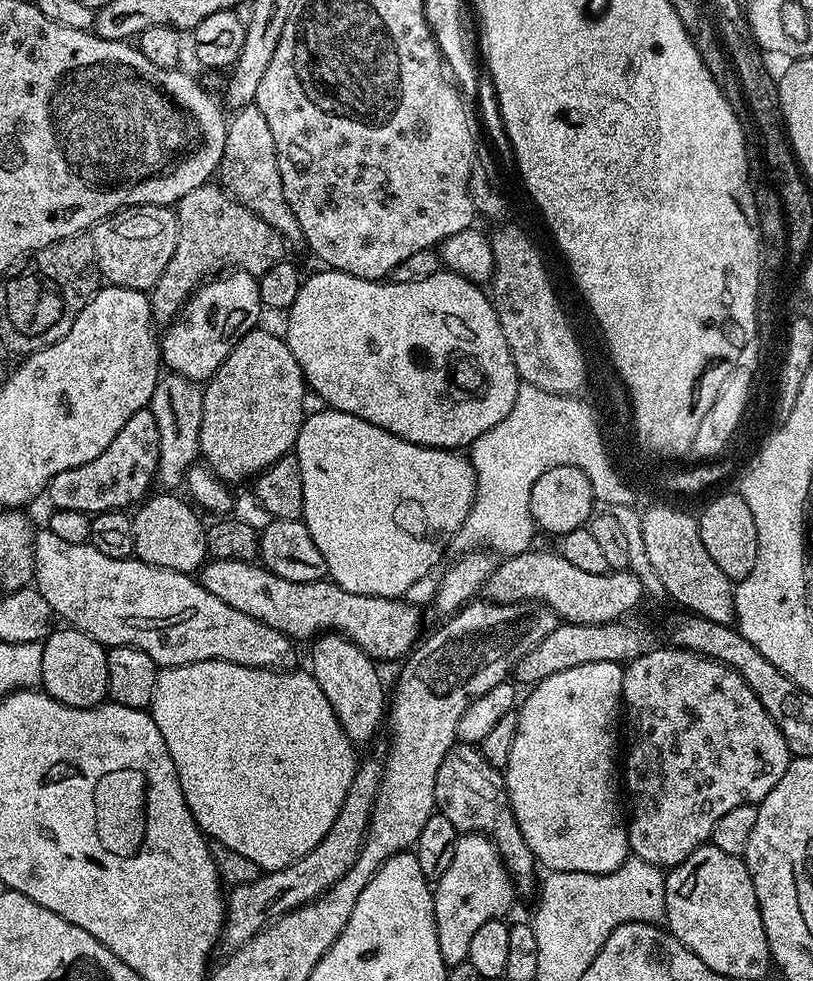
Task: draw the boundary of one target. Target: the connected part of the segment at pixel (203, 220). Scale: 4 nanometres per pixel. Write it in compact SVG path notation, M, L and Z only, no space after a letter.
M209 182L198 186L198 190L190 190L186 198L175 204L174 211L178 226L174 258L170 258L162 278L150 290L152 318L157 325L167 326L177 319L189 296L213 274L239 270L259 278L270 266L285 259L284 237L219 183Z

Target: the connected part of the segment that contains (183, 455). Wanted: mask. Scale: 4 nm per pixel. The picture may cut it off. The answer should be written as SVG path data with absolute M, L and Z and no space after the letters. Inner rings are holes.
M168 372L161 375L160 381L154 386L151 410L154 414L154 422L158 422L158 466L156 467L156 479L162 484L163 489L174 490L187 478L188 471L201 459L200 455L200 431L202 430L202 398L204 393L201 385L194 380L187 380L177 372Z

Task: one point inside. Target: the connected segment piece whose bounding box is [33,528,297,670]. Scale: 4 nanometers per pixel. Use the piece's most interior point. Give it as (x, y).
(169, 615)

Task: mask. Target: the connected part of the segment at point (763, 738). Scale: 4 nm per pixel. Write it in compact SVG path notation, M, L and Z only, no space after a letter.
M657 646L652 651L628 661L624 668L624 698L622 701L623 707L625 709L628 707L628 753L624 756L624 764L622 760L622 772L624 768L624 780L628 783L628 796L632 799L632 816L630 812L626 820L628 847L635 859L655 864L661 870L676 868L686 858L690 858L690 854L694 854L694 850L709 843L714 826L717 824L718 818L722 818L722 814L734 810L734 806L759 804L762 798L766 798L766 794L770 794L770 790L774 790L774 786L778 786L778 778L782 778L782 774L786 774L790 763L788 743L782 730L778 730L778 726L774 726L774 718L770 718L770 714L766 714L766 706L762 706L762 702L758 702L758 694L754 694L752 687L742 678L742 674L738 674L720 660L699 656L696 652L689 652L687 648L667 647Z

